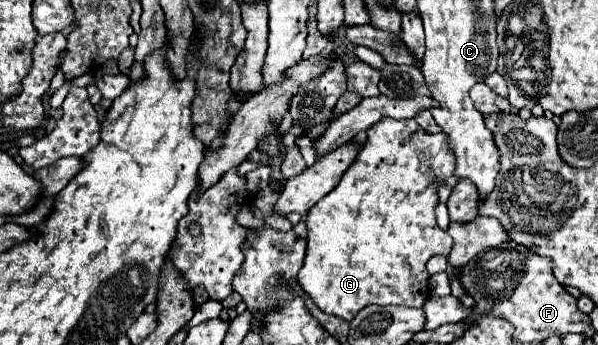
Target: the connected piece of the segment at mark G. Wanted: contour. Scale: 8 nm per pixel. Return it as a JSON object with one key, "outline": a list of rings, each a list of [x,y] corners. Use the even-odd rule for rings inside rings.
{"outline":[[[381,120],[379,124],[373,124],[367,130],[367,142],[363,144],[363,148],[359,150],[355,162],[347,168],[347,172],[343,174],[339,186],[331,192],[331,196],[321,198],[307,216],[307,254],[305,254],[305,264],[297,274],[297,280],[301,284],[301,288],[313,298],[313,302],[327,314],[339,316],[343,320],[351,320],[355,318],[355,314],[369,306],[369,304],[399,304],[399,306],[413,306],[413,308],[421,308],[423,302],[429,298],[429,274],[425,270],[425,264],[429,262],[429,258],[443,254],[447,256],[451,252],[451,236],[445,234],[445,230],[441,230],[437,226],[435,220],[435,208],[439,204],[439,184],[443,180],[447,180],[447,176],[451,176],[451,172],[455,172],[455,156],[451,156],[451,148],[447,148],[447,136],[441,134],[429,134],[427,130],[423,130],[415,120]]]}

